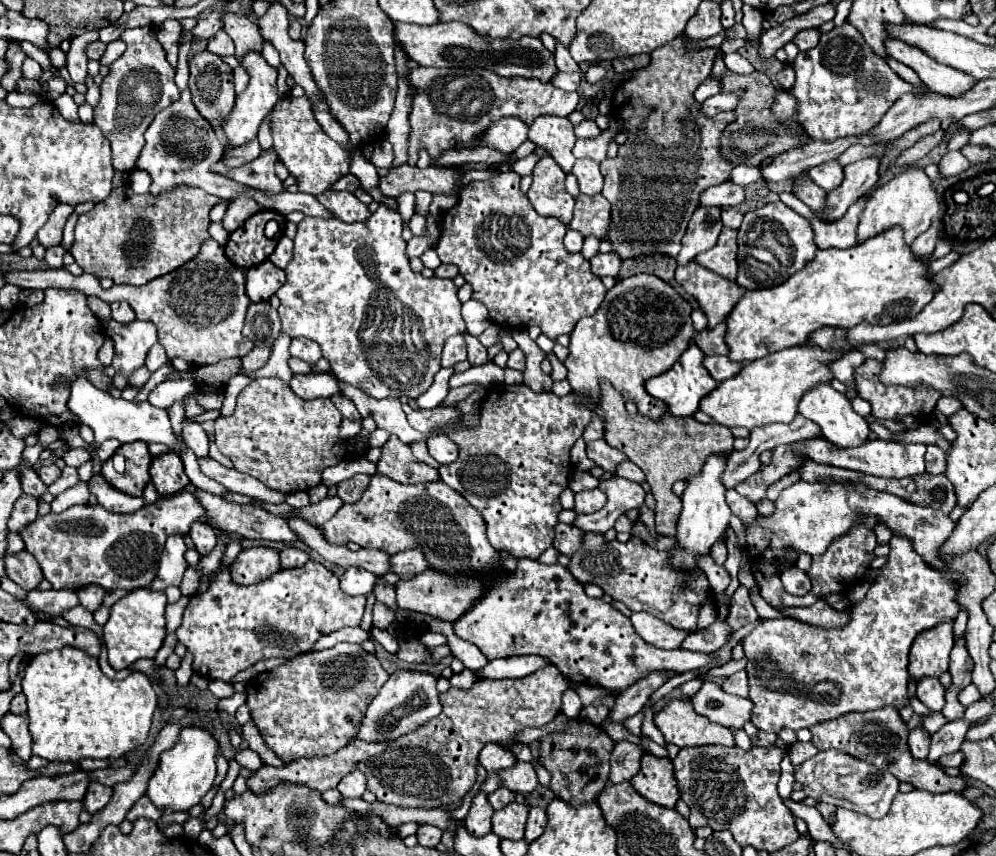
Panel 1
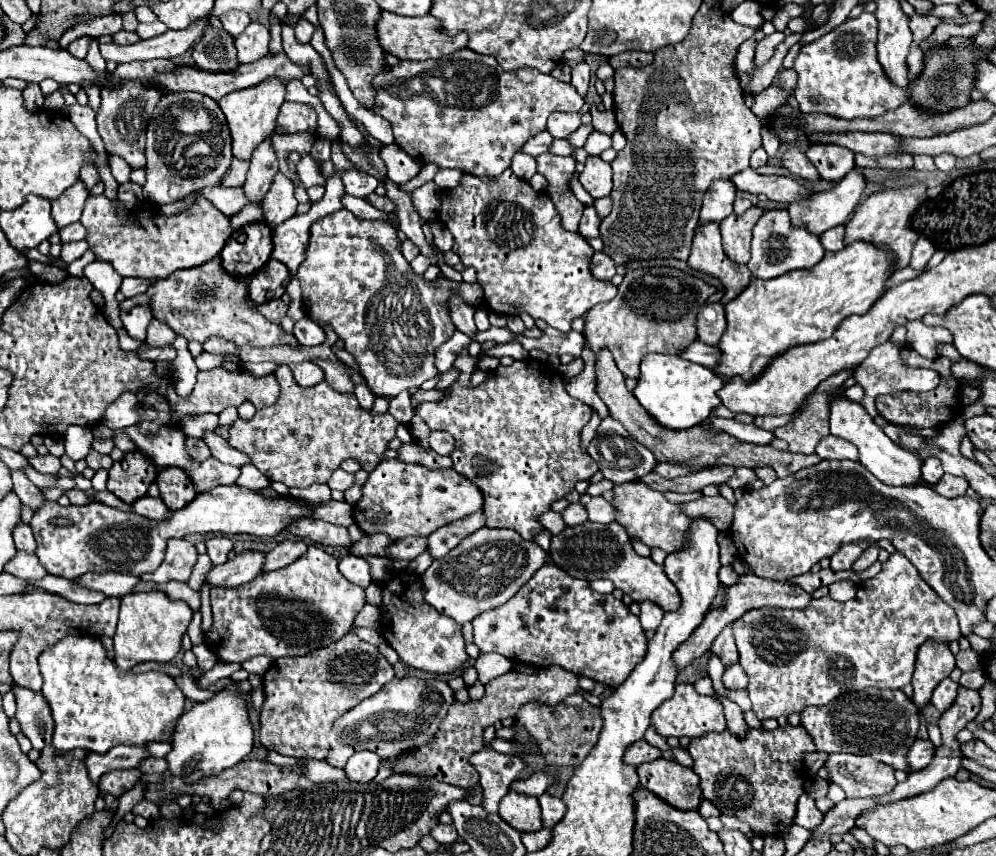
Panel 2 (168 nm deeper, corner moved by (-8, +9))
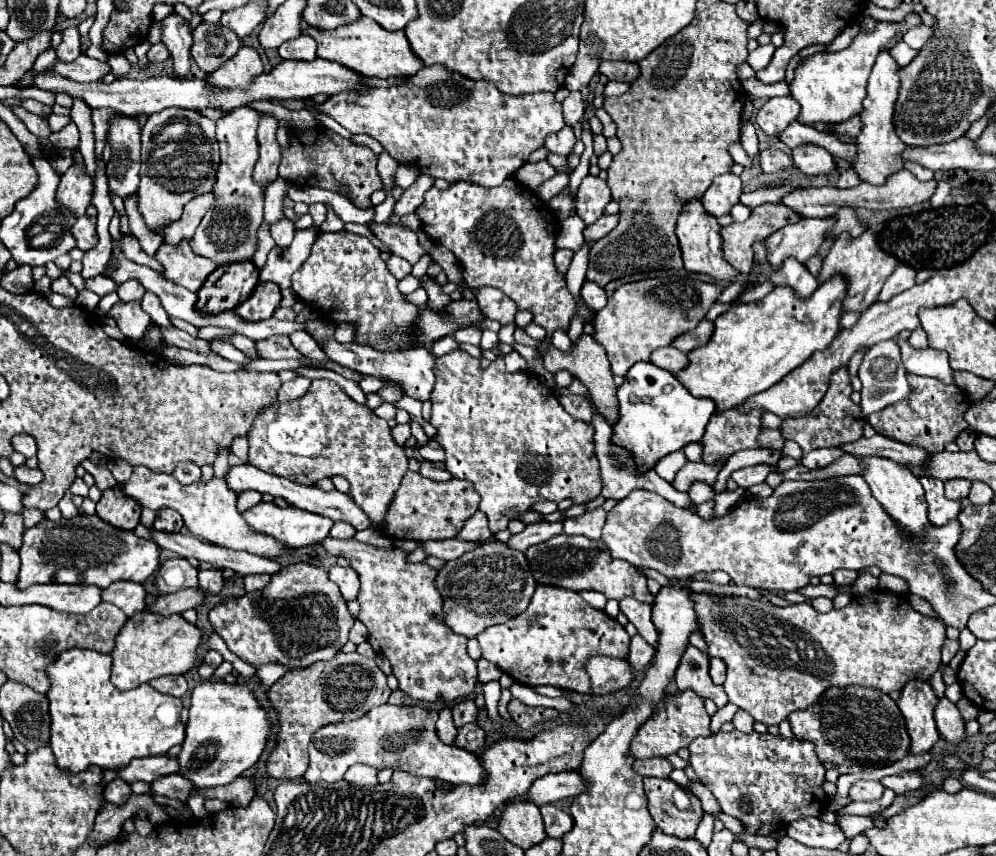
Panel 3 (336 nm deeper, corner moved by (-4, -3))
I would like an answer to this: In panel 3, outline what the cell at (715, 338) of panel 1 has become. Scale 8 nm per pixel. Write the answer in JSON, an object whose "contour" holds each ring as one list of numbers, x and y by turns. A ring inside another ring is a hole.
{"contour":[[704,318,694,330,686,332,684,336,678,336,678,338,674,340,674,348,678,348,680,352,686,352,686,354,688,354,688,352,704,346,704,344,710,340,712,332,714,332,714,322,710,322,710,320]]}

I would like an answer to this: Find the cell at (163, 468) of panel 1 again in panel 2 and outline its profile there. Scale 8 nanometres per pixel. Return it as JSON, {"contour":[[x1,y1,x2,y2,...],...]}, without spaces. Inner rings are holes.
{"contour":[[164,468,158,474,156,484,160,488,160,498,168,510,180,510,196,496,190,478,180,468]]}

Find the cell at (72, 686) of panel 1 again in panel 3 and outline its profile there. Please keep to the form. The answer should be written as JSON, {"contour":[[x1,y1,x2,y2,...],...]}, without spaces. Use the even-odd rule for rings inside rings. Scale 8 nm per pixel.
{"contour":[[86,648,66,650,54,662,48,664,46,674,50,680,50,690,46,692,46,698,50,702,50,718,52,718,50,748,60,768,68,768,70,772,86,770,92,764,104,770,122,768,132,758,166,754,172,746,184,742,184,724,180,722,182,702,174,696,160,694,150,684,142,684,130,692,120,692,110,682,110,668,112,668,110,654,100,654,96,650,86,650]]}

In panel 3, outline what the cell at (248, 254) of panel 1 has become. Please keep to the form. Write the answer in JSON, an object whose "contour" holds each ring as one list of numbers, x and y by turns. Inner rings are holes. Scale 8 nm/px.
{"contour":[[254,262,222,264,216,268,198,292,196,308,202,312,222,312,244,302,258,284,258,268]]}

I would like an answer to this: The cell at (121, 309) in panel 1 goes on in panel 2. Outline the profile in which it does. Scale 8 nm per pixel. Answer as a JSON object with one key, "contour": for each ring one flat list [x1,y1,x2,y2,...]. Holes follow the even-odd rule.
{"contour":[[124,278,122,280,122,286,120,286,120,292,126,296,126,298,132,298,136,294,142,294,150,288,152,280,148,278]]}

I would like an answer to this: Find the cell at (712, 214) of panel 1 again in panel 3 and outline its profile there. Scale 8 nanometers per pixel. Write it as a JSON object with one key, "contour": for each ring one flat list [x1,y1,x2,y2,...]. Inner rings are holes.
{"contour":[[732,172,730,174,722,174,722,176,714,178,710,188,702,196,702,206,706,208,706,212,710,212,710,216,720,218,720,216,730,214,732,206,740,198,740,194,742,194,740,178,734,176]]}

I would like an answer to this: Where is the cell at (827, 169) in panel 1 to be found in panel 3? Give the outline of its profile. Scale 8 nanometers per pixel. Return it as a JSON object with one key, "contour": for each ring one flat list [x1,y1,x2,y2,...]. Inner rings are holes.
{"contour":[[800,146,792,150,794,164,806,174,806,176,820,176,820,174,834,174,838,172,834,156,826,152,820,146]]}

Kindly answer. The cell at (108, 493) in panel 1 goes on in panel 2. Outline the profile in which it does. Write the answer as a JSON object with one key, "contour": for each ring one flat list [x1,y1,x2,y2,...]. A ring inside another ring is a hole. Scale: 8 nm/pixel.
{"contour":[[144,496,142,500,136,500,136,502,132,504,132,508,134,508,136,514,140,514,140,516,144,516,144,518,150,518,150,520,156,520,156,522,170,518,170,512,168,512,168,508,162,504,160,498]]}

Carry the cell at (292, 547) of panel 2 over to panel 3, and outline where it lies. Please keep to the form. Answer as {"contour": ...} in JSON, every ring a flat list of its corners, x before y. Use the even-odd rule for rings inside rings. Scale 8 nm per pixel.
{"contour":[[250,574,244,578,244,588,246,588,246,592,252,592,252,590,264,588,268,582,270,582,270,576,266,576,266,574]]}

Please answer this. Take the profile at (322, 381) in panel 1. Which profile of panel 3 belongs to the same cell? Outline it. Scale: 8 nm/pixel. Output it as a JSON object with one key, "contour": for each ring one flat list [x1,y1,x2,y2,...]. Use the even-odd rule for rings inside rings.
{"contour":[[296,378,296,380,284,382,278,392,278,402,290,402,290,400,302,398,308,392,310,384,312,384,310,378]]}

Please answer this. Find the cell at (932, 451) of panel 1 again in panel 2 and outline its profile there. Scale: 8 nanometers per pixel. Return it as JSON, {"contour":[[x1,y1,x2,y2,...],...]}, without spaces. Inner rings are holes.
{"contour":[[926,460,922,464,922,478,926,480,928,486,938,484,942,476,944,476,944,470,942,470,942,464,938,464,938,460]]}

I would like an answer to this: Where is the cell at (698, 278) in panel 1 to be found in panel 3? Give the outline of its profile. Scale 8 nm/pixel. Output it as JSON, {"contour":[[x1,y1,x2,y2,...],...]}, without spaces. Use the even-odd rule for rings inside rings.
{"contour":[[700,200,688,202,686,208,682,210,680,218,678,218,678,226,676,226,676,236,680,240,680,248,682,248,682,258,684,258,684,268,688,272,698,272,698,274,708,274,714,280,720,282,734,282,740,272,736,272,724,258,722,258,722,238,720,238,720,224,716,222,714,216,710,216]]}

